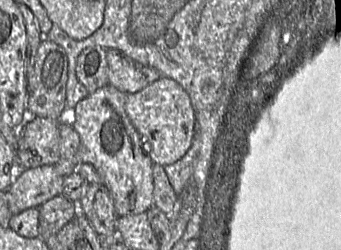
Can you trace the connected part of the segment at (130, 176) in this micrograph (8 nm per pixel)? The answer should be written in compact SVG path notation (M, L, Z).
M110 84L104 86L80 100L73 108L67 108L59 121L70 123L80 137L80 148L73 158L59 159L54 165L55 170L65 177L76 172L83 163L95 167L102 177L103 184L108 188L114 201L115 212L118 217L147 213L153 207L153 165L151 159L144 153L141 138L132 125L125 109L126 94L120 92Z

